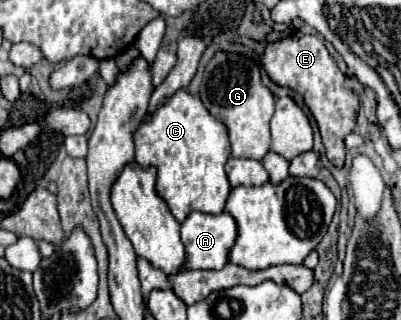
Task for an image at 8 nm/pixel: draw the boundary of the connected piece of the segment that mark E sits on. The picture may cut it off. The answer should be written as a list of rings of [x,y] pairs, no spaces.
[[[303,35],[297,39],[285,37],[281,41],[269,43],[265,47],[261,61],[263,61],[263,69],[269,73],[269,77],[277,85],[287,85],[289,89],[303,95],[307,107],[311,109],[311,113],[319,125],[321,139],[323,139],[323,145],[327,151],[327,159],[335,167],[343,167],[343,163],[345,163],[343,139],[355,127],[359,97],[343,85],[345,75],[339,71],[337,63],[325,49],[325,43],[317,35]]]

